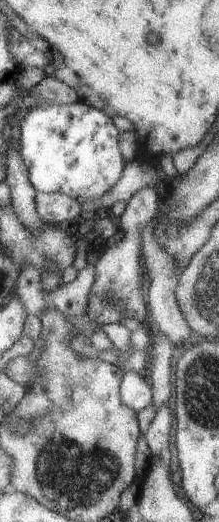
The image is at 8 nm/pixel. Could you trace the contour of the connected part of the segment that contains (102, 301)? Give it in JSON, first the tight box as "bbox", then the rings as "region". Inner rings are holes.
{"bbox":[86,185,157,326],"region":[[[156,185],[153,188],[141,188],[128,200],[122,213],[116,220],[118,236],[110,241],[107,249],[94,264],[93,281],[88,293],[86,319],[97,326],[107,323],[117,323],[123,318],[132,318],[146,324],[148,307],[141,294],[141,272],[139,271],[139,254],[141,230],[157,217]]]}

